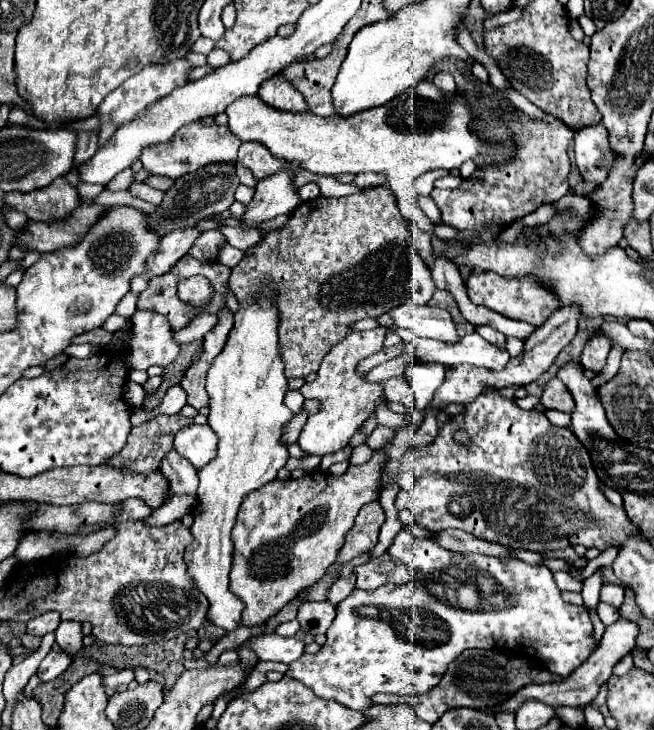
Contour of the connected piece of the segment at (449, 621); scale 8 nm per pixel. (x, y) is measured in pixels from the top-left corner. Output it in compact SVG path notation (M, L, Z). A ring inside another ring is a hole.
M405 528L395 536L387 552L411 568L413 580L403 586L381 586L369 592L355 588L339 602L337 616L327 630L327 642L319 654L301 656L289 664L287 676L307 684L319 698L341 702L353 710L367 710L369 698L377 692L401 696L425 694L439 684L447 666L463 650L471 648L503 650L519 658L535 660L553 674L567 678L599 646L585 606L563 602L547 566L531 566L517 558L449 552L429 538L415 540Z

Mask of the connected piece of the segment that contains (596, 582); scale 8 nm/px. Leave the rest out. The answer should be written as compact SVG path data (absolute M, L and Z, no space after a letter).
M599 570L591 576L591 578L587 578L585 582L583 582L583 600L585 600L585 606L589 608L589 606L597 606L599 604L599 588L601 588L601 574Z

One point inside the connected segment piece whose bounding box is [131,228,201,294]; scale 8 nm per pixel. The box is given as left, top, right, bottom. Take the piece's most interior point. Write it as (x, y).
(173, 246)

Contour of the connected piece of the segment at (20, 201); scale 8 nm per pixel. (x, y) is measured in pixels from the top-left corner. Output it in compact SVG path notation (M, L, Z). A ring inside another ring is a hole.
M61 176L55 184L35 192L5 192L5 204L13 210L25 212L27 218L37 222L53 222L65 218L73 208L79 206L77 190Z

